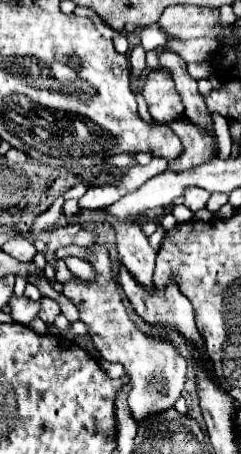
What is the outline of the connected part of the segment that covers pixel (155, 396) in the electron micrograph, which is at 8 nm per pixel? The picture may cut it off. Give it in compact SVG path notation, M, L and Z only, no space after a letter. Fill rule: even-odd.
M102 245L90 247L88 263L96 269L96 277L92 281L84 281L72 277L72 281L64 283L62 293L74 301L80 311L80 321L88 327L88 333L98 349L98 353L110 363L122 363L126 373L132 379L132 389L128 391L128 405L132 409L134 419L140 423L148 415L170 409L182 393L184 377L186 377L186 361L180 357L180 351L170 341L160 337L144 335L132 319L126 315L126 307L122 303L118 283L112 277L112 263L108 249ZM74 291L82 291L80 295Z

